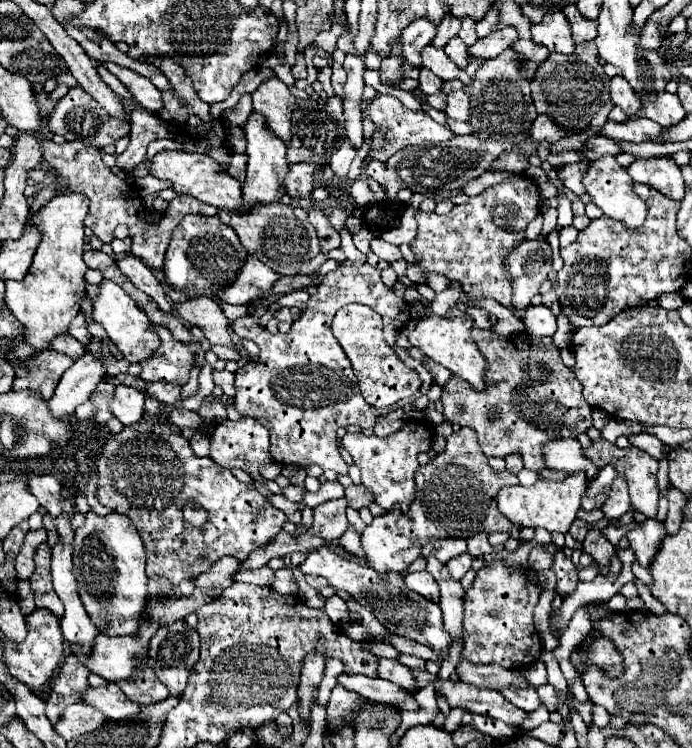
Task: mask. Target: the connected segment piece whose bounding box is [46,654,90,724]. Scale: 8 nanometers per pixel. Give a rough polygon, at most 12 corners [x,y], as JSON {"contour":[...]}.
{"contour":[[66,656],[48,696],[46,716],[58,722],[66,706],[78,702],[90,670]]}

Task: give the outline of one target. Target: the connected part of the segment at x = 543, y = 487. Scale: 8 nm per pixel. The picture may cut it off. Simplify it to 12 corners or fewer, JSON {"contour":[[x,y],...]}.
{"contour":[[584,472],[506,486],[498,510],[524,528],[566,534],[586,492]]}

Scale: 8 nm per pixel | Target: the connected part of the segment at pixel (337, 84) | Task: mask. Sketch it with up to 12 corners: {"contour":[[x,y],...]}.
{"contour":[[332,66],[332,88],[336,96],[344,94],[346,70]]}

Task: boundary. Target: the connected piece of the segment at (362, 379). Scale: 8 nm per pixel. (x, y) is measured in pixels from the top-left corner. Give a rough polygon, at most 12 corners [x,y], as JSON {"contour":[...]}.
{"contour":[[340,308],[340,340],[364,400],[388,408],[420,390],[420,376],[386,344],[382,318]]}

